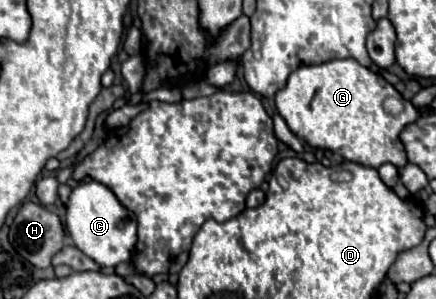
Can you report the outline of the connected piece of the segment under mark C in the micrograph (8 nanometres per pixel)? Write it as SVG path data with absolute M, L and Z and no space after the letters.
M99 181L79 183L67 201L65 227L73 245L91 257L101 267L115 267L121 261L129 261L137 243L137 215L129 211L115 193Z

